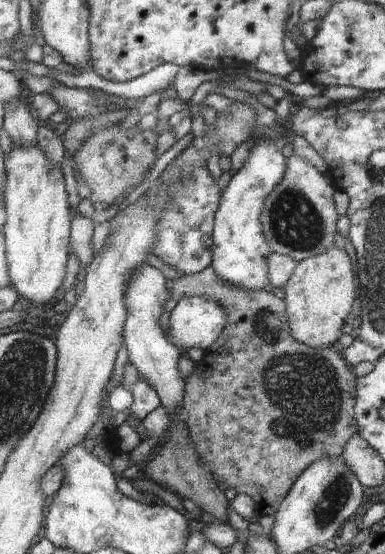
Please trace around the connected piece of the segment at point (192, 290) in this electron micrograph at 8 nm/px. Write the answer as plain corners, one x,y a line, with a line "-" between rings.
213,267
200,272
199,275
182,275
175,280
167,280
168,290
172,294
171,298
180,301
184,296
206,296
220,300
220,304
224,304
224,308
228,312
228,326
215,344
208,348
206,355
200,363
196,363
196,369
187,379
187,391
184,398
183,411
186,421
184,424
190,432
190,438
194,440
196,452
200,454
202,462
208,466
210,472
214,476
214,480
221,486
232,488
237,494
248,494
254,498
260,515
275,515
279,511
279,507
287,499
292,488
295,487
296,480
307,471
310,464
316,463
316,460
322,460
326,456
336,458
343,457
344,448
348,442
359,433
359,425
356,421
355,407
357,402
357,376
354,369
347,362
347,358
340,348
337,346
324,348
313,348
296,340
292,336
291,325
288,320
288,302
284,300
284,295
275,289
272,292
266,290
251,290
228,284
224,278
220,278
219,273

